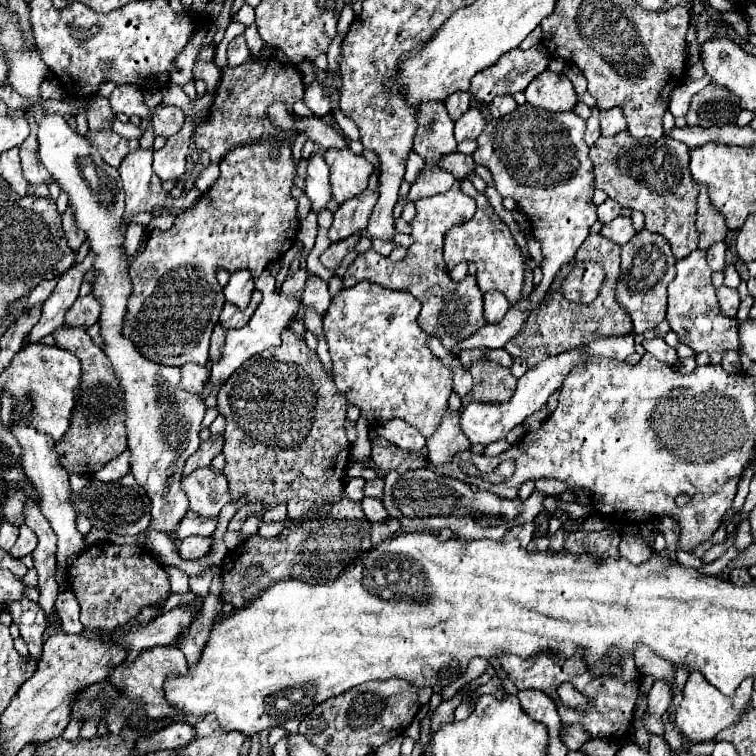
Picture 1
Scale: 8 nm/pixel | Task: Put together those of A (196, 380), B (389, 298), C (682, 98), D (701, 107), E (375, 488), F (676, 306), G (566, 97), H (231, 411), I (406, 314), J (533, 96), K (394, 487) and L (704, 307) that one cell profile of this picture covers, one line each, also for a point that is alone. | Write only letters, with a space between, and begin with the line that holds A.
A
B I
C
D
E
F L
G J
H
K

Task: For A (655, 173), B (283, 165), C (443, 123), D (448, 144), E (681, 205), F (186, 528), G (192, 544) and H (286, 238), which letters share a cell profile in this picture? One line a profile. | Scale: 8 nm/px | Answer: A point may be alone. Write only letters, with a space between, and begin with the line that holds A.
A E
B H
C D
F
G

